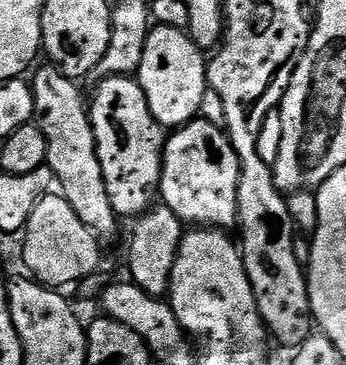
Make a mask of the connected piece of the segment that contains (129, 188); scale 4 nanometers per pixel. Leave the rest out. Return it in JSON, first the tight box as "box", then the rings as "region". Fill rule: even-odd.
{"box":[88,76,166,219],"region":[[[133,76],[103,78],[88,107],[89,122],[97,145],[103,184],[111,196],[111,208],[122,219],[136,219],[154,205],[161,189],[161,153],[166,131],[155,120],[140,82]],[[154,198],[154,199],[153,199]]]}

